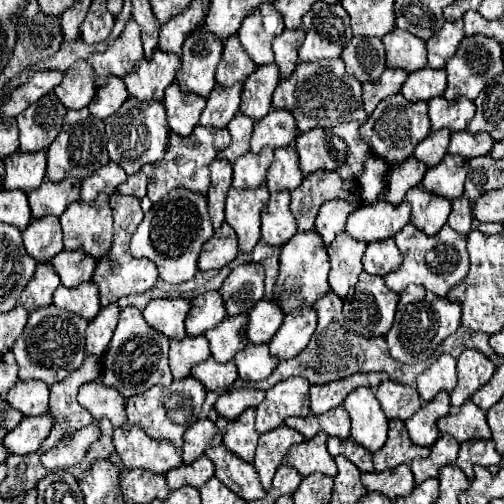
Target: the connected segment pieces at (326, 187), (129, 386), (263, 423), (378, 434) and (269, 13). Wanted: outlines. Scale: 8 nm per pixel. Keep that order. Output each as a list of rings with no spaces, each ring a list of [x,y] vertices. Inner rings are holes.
[[[316,170],[308,174],[302,180],[300,188],[292,192],[290,210],[298,222],[298,232],[312,230],[318,208],[334,198],[352,202],[360,200],[354,180],[344,180],[340,178],[338,172],[326,172],[326,170]]]
[[[134,306],[122,310],[110,346],[102,354],[100,382],[104,386],[112,386],[120,390],[124,398],[142,394],[154,384],[168,386],[172,382],[172,374],[168,368],[168,338],[162,332],[156,332],[152,326],[148,326],[146,320],[142,318],[142,312]]]
[[[288,378],[266,392],[264,402],[256,408],[256,430],[260,434],[278,428],[288,416],[308,416],[310,396],[308,380]]]
[[[368,386],[352,390],[344,400],[344,408],[352,420],[352,440],[370,452],[378,452],[388,438],[388,418],[384,416],[374,390]]]
[[[260,4],[244,18],[238,36],[250,58],[262,66],[274,62],[272,42],[278,34],[282,34],[284,28],[282,16],[274,4]]]

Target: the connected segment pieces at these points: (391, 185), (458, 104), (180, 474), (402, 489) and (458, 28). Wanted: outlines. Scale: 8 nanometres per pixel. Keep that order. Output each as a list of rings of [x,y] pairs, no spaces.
[[[410,156],[408,160],[396,164],[390,168],[390,176],[388,176],[388,192],[386,192],[386,200],[392,204],[400,204],[408,192],[408,188],[418,186],[420,180],[426,174],[426,168],[420,160],[416,160],[414,156]]]
[[[438,96],[438,98],[432,98],[428,106],[430,106],[432,130],[440,130],[440,128],[448,128],[452,132],[466,130],[468,122],[476,112],[474,102],[468,98],[446,100],[444,96]]]
[[[200,456],[198,460],[194,460],[192,464],[182,464],[170,472],[166,472],[166,482],[170,486],[170,490],[182,488],[182,486],[194,486],[194,488],[202,488],[208,478],[214,476],[214,464],[212,460],[208,460],[206,456]]]
[[[400,464],[398,468],[382,470],[382,472],[364,472],[362,484],[368,490],[388,496],[390,500],[400,498],[400,496],[408,496],[408,492],[412,492],[412,488],[416,486],[408,464]]]
[[[462,20],[456,22],[444,22],[442,30],[426,40],[428,48],[428,66],[432,68],[444,68],[446,60],[452,58],[452,52],[456,52],[460,40],[464,38],[464,28]]]

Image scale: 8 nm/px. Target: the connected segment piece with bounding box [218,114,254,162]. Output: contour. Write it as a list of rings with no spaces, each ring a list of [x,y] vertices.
[[[238,114],[228,124],[228,130],[232,134],[232,142],[230,142],[228,148],[218,152],[218,158],[234,162],[236,156],[242,156],[244,152],[250,150],[250,138],[252,138],[252,130],[254,130],[254,120],[244,116],[244,114]]]

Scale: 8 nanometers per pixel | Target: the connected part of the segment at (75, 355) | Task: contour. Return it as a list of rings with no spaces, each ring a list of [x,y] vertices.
[[[54,304],[36,308],[30,312],[30,318],[24,326],[24,332],[14,342],[12,352],[20,366],[20,380],[42,380],[46,384],[56,384],[64,380],[70,372],[78,370],[84,360],[84,332],[86,320],[74,312],[56,308]]]

